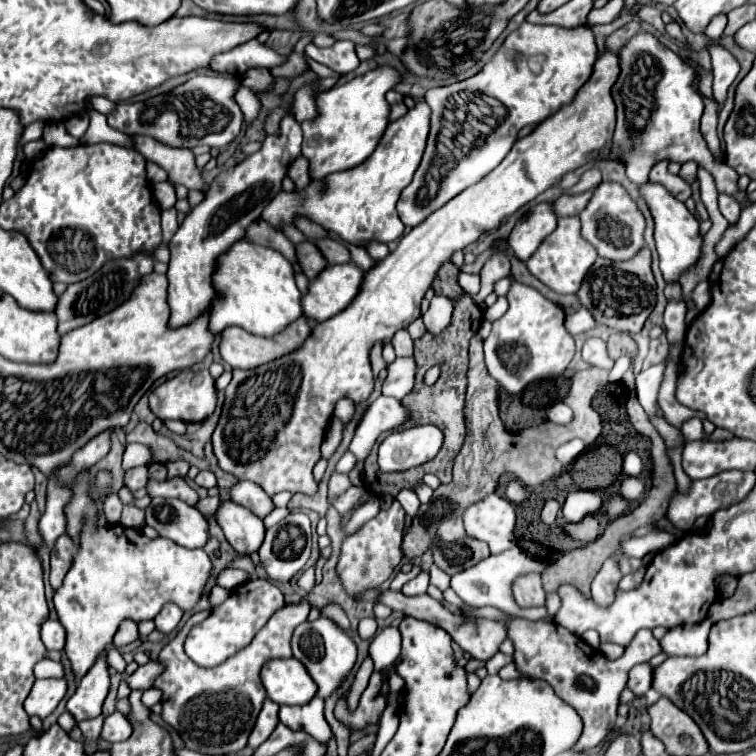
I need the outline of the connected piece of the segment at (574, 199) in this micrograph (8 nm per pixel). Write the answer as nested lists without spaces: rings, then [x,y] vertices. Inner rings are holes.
[[[588,189],[586,193],[578,195],[562,195],[556,199],[556,215],[566,217],[566,215],[578,215],[582,207],[590,203],[590,195],[594,195],[594,189]]]

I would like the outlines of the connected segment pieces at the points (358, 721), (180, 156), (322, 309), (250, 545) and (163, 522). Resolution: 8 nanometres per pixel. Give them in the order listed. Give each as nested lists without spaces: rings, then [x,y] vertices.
[[[374,671],[368,687],[360,695],[360,703],[354,711],[348,707],[348,693],[336,701],[334,717],[350,731],[362,731],[368,725],[376,725],[388,703],[388,677],[384,671]]]
[[[134,137],[134,147],[148,161],[158,163],[166,173],[170,183],[180,183],[188,189],[204,189],[200,169],[194,163],[194,155],[190,149],[174,149],[158,143],[152,137]]]
[[[354,263],[328,265],[324,273],[310,283],[308,295],[302,297],[304,315],[316,321],[326,321],[338,315],[358,295],[362,277],[364,271]]]
[[[220,501],[218,509],[212,515],[222,527],[228,543],[238,553],[254,553],[264,541],[264,523],[258,515],[250,513],[250,509],[234,503]]]
[[[152,499],[146,509],[146,523],[152,525],[160,537],[186,549],[204,547],[210,537],[206,517],[196,507],[178,499]]]

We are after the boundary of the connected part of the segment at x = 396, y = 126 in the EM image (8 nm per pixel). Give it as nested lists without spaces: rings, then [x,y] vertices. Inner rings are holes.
[[[426,101],[416,103],[402,119],[392,121],[376,147],[376,151],[358,167],[332,173],[322,181],[310,181],[308,187],[294,193],[278,193],[262,211],[262,219],[274,229],[282,231],[284,225],[296,225],[296,217],[308,217],[326,231],[336,233],[348,243],[360,241],[390,243],[404,233],[404,225],[396,213],[400,191],[410,185],[414,171],[426,147],[430,129],[430,107]]]

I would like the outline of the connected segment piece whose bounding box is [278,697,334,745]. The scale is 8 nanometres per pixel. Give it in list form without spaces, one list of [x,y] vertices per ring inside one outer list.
[[[314,697],[310,703],[300,705],[300,707],[286,707],[282,705],[278,711],[278,717],[286,727],[292,731],[306,731],[312,735],[316,741],[328,745],[332,741],[332,729],[324,719],[324,699]]]

